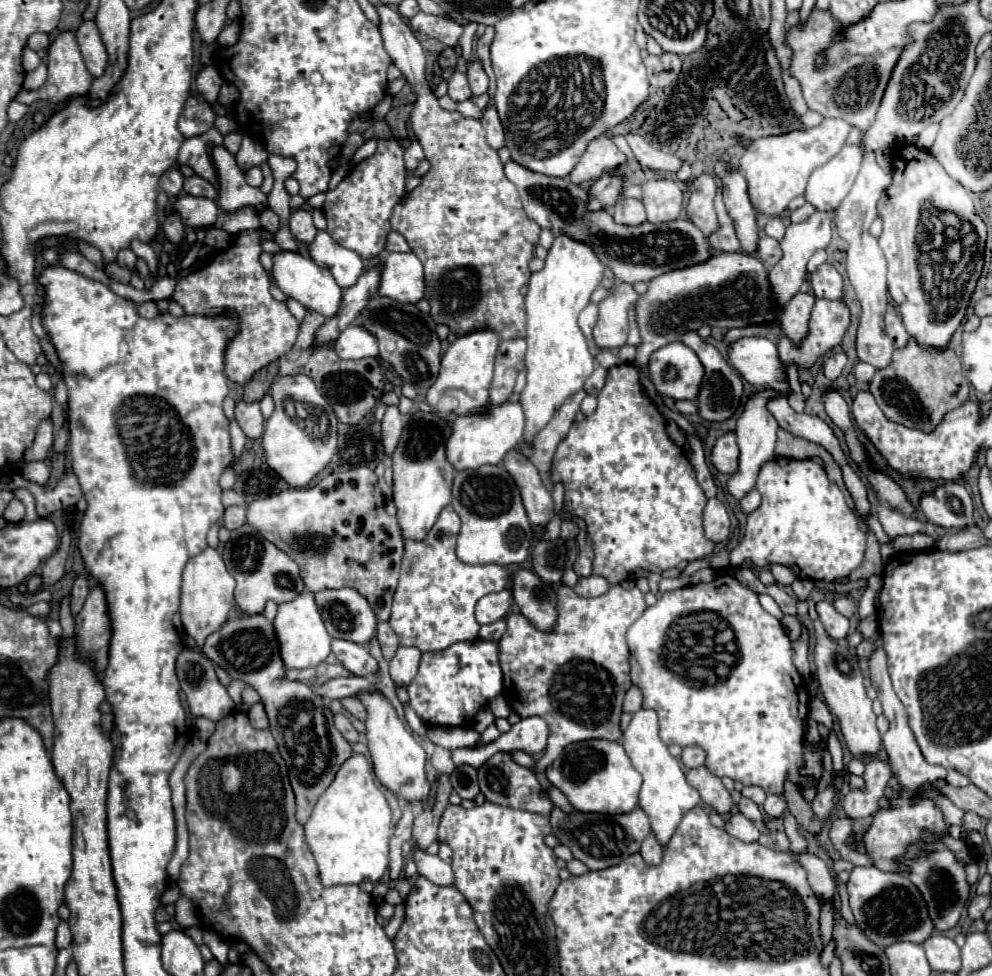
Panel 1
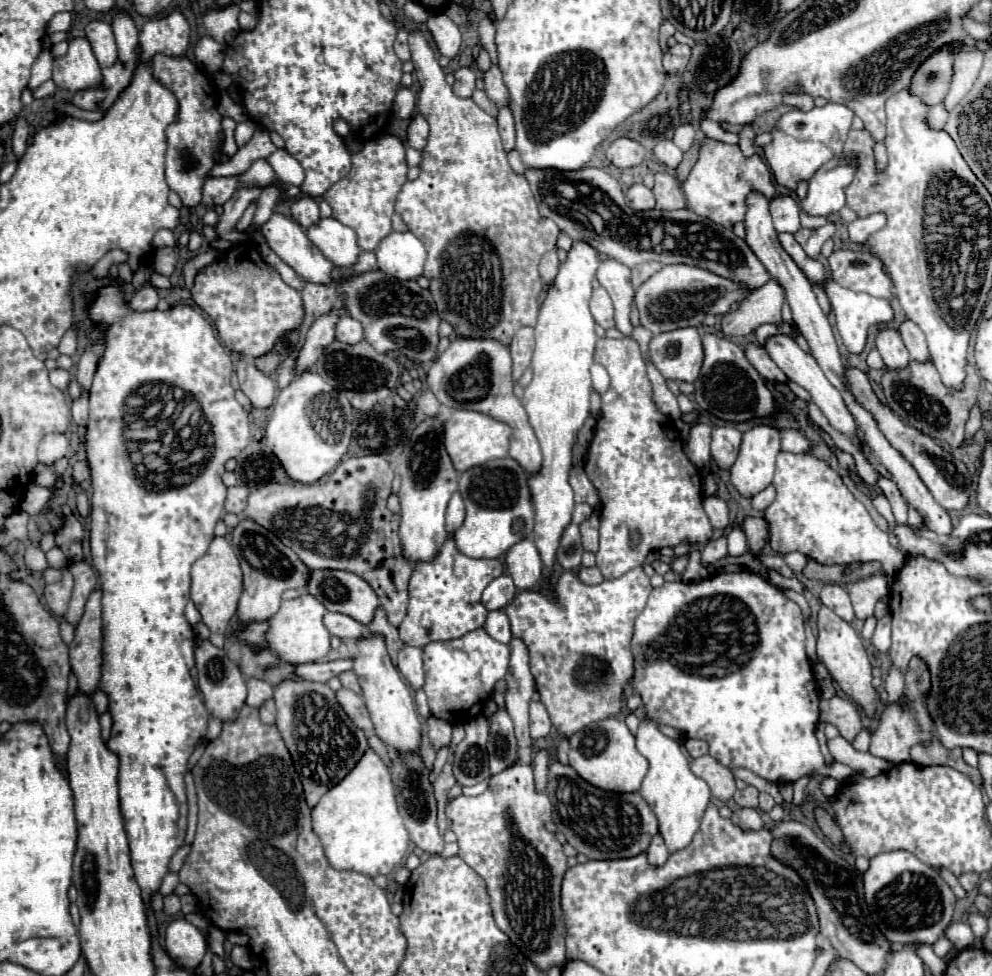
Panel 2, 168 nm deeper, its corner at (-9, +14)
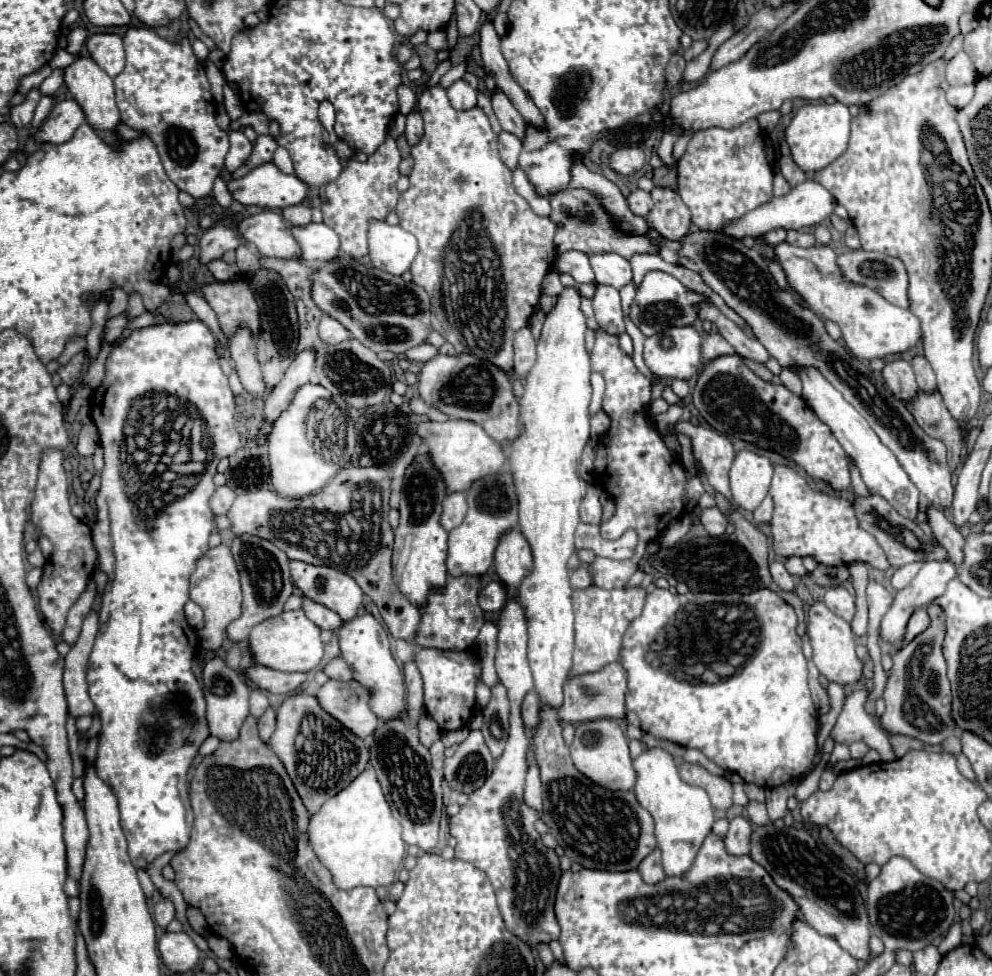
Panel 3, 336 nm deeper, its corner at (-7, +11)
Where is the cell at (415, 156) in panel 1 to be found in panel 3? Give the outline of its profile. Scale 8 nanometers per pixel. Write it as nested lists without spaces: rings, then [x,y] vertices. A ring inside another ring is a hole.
[[[411,112],[407,116],[407,126],[405,126],[405,138],[409,142],[409,146],[415,146],[423,136],[423,120],[419,112]]]

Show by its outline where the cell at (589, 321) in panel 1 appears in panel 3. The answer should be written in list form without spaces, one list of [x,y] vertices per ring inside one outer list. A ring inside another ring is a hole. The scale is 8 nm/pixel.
[[[599,286],[593,300],[593,310],[595,310],[595,318],[599,322],[599,326],[613,336],[619,336],[621,332],[625,332],[623,326],[623,312],[621,312],[621,300],[619,300],[619,292],[611,286]]]

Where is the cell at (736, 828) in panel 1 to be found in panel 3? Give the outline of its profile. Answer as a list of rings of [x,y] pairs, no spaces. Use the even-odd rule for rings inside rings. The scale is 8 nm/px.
[[[737,816],[729,822],[729,832],[725,836],[725,848],[727,852],[731,852],[733,856],[741,856],[741,854],[749,854],[751,848],[751,832],[753,826],[747,818]]]

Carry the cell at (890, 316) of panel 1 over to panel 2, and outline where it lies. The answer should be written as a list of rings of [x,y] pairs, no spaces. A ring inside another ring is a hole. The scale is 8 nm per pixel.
[[[903,321],[899,331],[901,331],[901,339],[903,339],[911,359],[913,361],[929,361],[927,343],[925,343],[925,335],[921,333],[921,329],[917,325],[913,325],[913,321]]]

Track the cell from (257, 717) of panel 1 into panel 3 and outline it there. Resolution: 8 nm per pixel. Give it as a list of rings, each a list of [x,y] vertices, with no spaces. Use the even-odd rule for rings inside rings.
[[[267,708],[265,714],[259,718],[259,736],[263,742],[267,742],[271,738],[275,730],[275,710],[273,708]]]

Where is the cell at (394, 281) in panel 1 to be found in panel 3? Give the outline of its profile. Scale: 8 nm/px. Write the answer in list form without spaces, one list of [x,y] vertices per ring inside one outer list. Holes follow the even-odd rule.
[[[371,220],[369,224],[369,258],[371,264],[383,272],[401,276],[407,272],[419,252],[417,240],[401,226]]]

